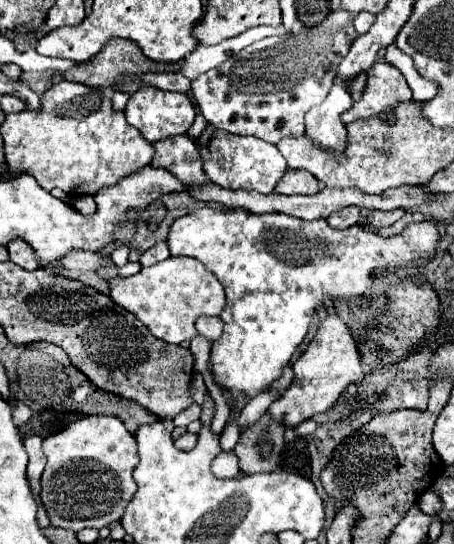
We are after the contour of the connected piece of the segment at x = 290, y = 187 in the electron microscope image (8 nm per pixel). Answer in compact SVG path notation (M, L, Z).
M289 169L283 175L283 181L279 181L279 185L275 187L275 191L283 195L313 195L313 193L319 193L319 183L307 171Z

